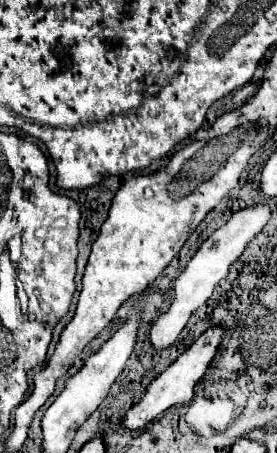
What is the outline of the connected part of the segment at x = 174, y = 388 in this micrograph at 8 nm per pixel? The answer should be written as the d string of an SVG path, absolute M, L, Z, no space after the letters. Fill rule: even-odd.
M209 328L205 334L201 334L199 340L195 340L191 344L191 348L187 348L167 370L163 370L147 388L145 388L145 394L143 398L133 404L127 414L123 416L121 424L129 430L139 430L143 428L145 424L149 424L151 420L155 420L161 412L165 412L167 408L175 406L175 404L187 404L191 398L193 398L193 388L195 384L199 382L199 378L207 372L215 352L217 352L217 346L221 344L221 336L223 336L223 330L221 328Z

